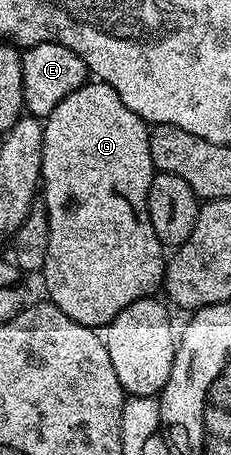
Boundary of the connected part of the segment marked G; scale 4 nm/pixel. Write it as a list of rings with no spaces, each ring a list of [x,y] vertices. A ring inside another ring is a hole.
[[[87,82],[81,84],[56,110],[52,110],[50,115],[45,117],[43,123],[43,164],[40,183],[40,196],[44,201],[44,207],[48,214],[48,254],[44,258],[44,266],[40,273],[41,279],[46,279],[46,292],[49,303],[56,305],[68,318],[76,322],[86,324],[95,330],[101,329],[109,324],[125,307],[132,305],[137,300],[146,297],[153,297],[156,290],[160,288],[166,275],[167,257],[164,253],[164,247],[156,236],[156,231],[152,228],[152,222],[149,220],[149,188],[156,173],[152,154],[150,153],[150,128],[145,120],[142,120],[112,90],[112,86],[101,82]]]

